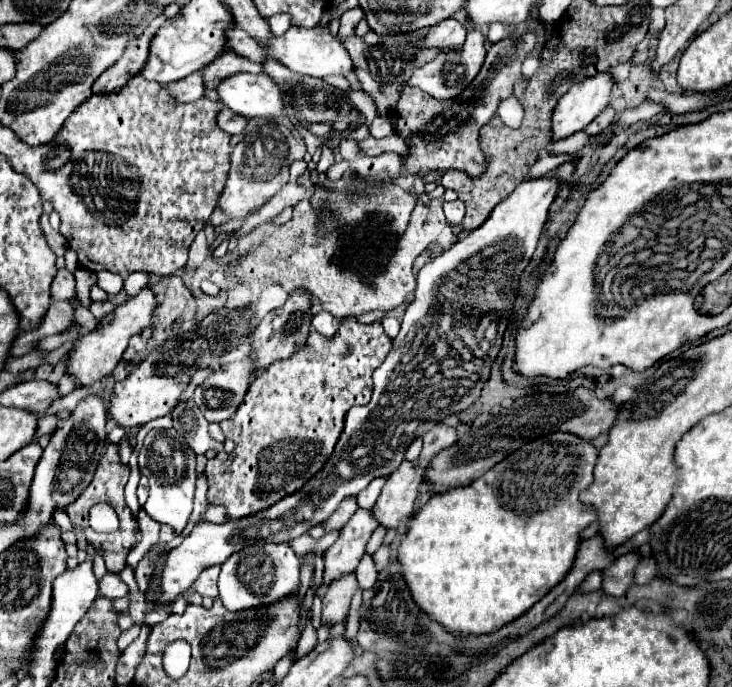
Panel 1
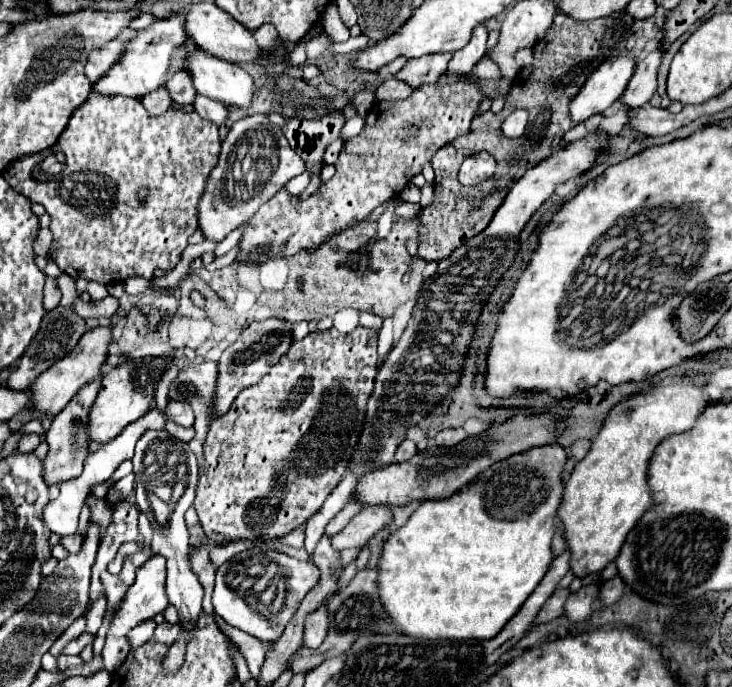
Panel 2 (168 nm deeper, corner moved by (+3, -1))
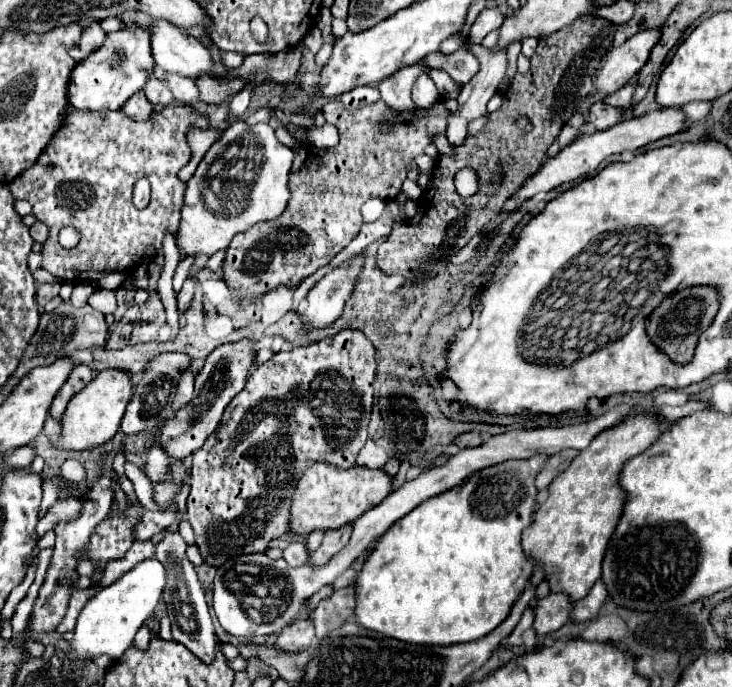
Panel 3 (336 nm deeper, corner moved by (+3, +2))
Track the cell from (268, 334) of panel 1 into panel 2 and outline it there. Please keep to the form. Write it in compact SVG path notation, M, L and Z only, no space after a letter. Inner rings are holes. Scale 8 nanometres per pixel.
M268 318L264 322L252 322L248 328L244 328L240 338L222 352L222 358L218 362L220 378L218 378L218 390L214 396L216 416L224 414L244 388L258 384L262 376L270 370L270 366L290 350L290 344L292 344L292 330L290 330L290 324L282 318Z

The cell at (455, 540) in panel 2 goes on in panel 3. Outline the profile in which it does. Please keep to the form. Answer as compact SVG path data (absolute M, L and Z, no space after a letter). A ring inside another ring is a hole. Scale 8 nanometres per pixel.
M534 455L530 459L520 459L520 461L504 461L498 463L494 467L486 467L474 475L470 475L466 479L466 483L452 487L450 491L444 491L428 501L424 501L422 505L418 505L418 509L410 511L406 517L402 517L402 521L396 521L374 545L372 555L366 557L366 563L356 579L356 607L354 607L354 615L356 621L366 627L372 629L376 633L382 633L384 637L394 637L398 641L408 641L410 645L456 645L456 643L470 643L476 639L482 639L486 633L490 633L492 629L496 629L510 613L514 601L520 597L520 593L524 591L524 587L528 585L528 579L532 575L534 563L532 559L526 559L526 553L522 551L520 545L520 535L522 531L530 525L530 517L532 517L532 507L536 505L536 495L538 489L534 485L534 479L538 475L538 471L542 469L542 465L546 463L546 455Z

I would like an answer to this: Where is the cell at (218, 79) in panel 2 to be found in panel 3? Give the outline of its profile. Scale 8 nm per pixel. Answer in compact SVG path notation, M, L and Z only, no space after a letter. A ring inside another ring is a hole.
M154 19L146 29L150 29L150 47L156 65L190 79L210 73L210 51L184 29L162 19Z

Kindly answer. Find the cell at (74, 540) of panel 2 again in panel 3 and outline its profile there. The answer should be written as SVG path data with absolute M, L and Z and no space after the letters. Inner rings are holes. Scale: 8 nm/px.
M54 531L47 532L44 537L38 540L37 545L34 549L32 549L32 553L26 557L26 567L30 567L30 563L32 563L32 559L40 553L40 551L47 549L49 547L53 548L55 544L55 533Z

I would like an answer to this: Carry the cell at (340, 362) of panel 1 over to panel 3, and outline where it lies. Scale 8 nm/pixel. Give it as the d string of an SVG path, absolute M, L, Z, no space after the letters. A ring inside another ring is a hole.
M342 329L332 339L324 339L320 343L312 343L308 347L294 347L288 353L278 353L268 363L256 367L250 373L244 389L224 409L224 415L222 415L222 421L220 421L216 433L210 435L206 439L206 443L202 445L202 449L198 449L192 455L194 457L192 459L192 481L190 481L192 489L188 495L186 519L190 521L190 525L194 529L194 537L196 537L196 545L200 549L200 555L204 557L204 561L210 567L220 567L228 559L234 559L234 557L244 555L244 553L262 553L272 539L278 539L280 535L288 533L288 511L290 511L290 497L294 493L294 485L296 485L298 477L304 473L304 469L308 469L312 463L328 463L328 465L336 465L340 469L354 467L354 459L368 439L366 427L370 421L372 401L374 401L374 373L376 373L376 359L374 359L372 343L364 337L364 333L352 331L352 329Z

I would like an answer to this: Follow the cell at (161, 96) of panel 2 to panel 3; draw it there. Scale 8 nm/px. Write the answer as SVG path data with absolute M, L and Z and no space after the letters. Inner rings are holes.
M134 93L134 97L130 97L130 101L126 101L122 111L134 121L146 121L152 115L152 107L154 105L144 97L144 93Z

